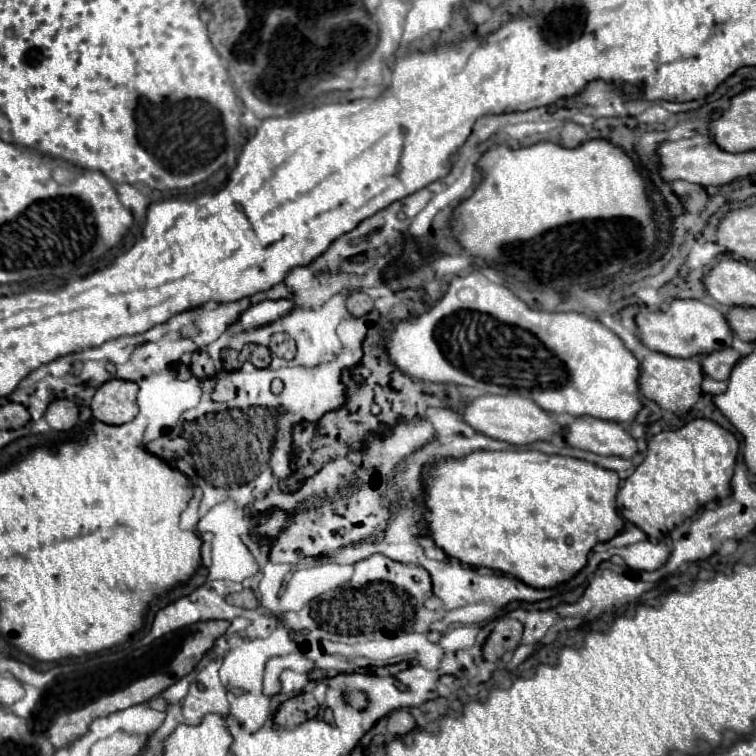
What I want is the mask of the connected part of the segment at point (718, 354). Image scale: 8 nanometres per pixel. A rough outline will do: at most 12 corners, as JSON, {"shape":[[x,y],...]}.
{"shape":[[732,347],[702,355],[702,373],[726,381],[740,353]]}

